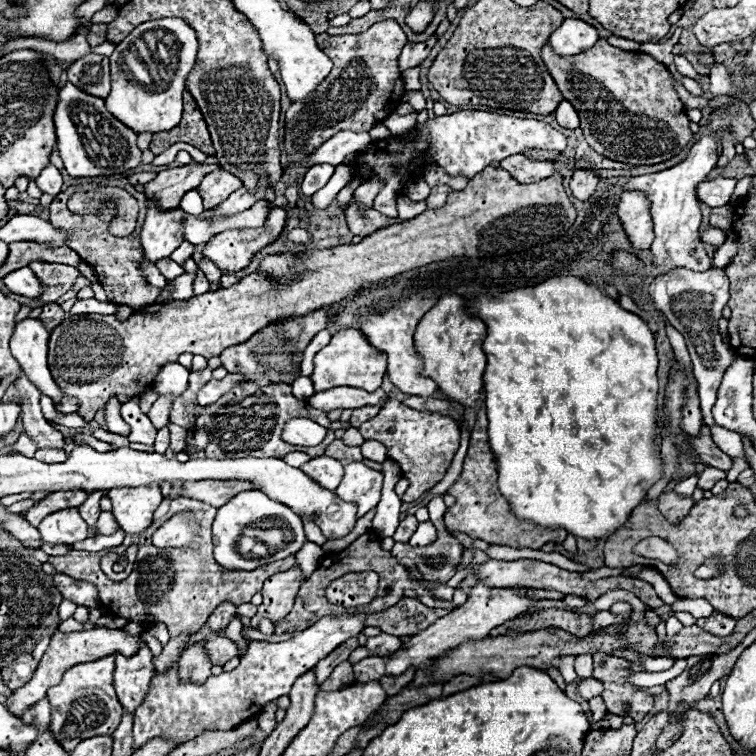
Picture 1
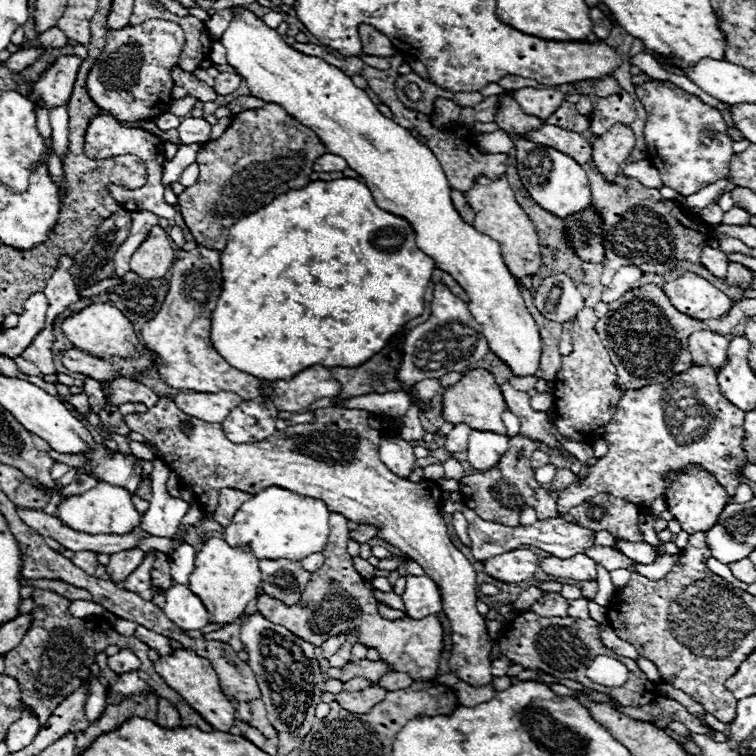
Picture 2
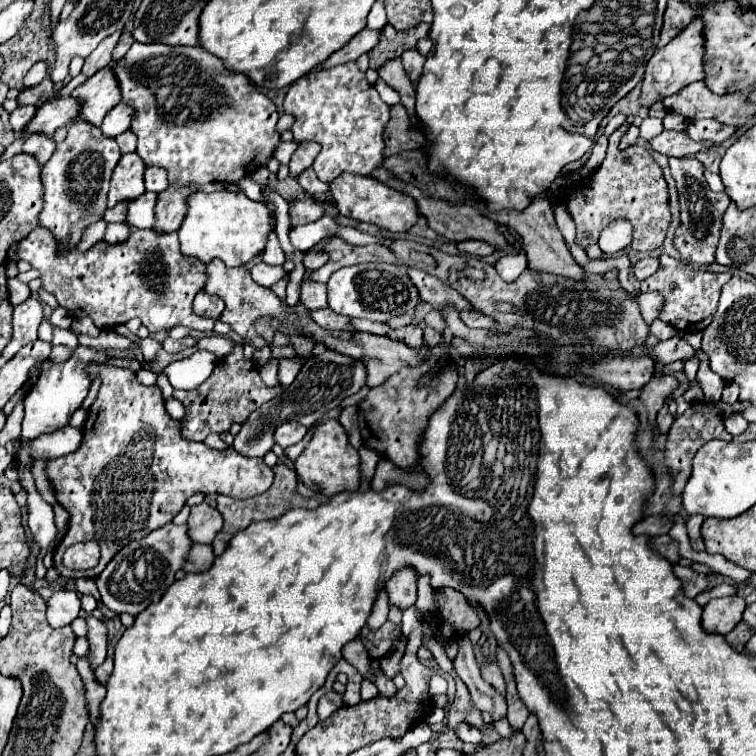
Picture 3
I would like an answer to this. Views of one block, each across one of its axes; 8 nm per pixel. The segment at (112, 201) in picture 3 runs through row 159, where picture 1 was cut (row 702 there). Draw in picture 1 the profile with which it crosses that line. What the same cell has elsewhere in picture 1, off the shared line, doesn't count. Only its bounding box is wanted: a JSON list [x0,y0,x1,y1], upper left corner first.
[114,634,154,712]

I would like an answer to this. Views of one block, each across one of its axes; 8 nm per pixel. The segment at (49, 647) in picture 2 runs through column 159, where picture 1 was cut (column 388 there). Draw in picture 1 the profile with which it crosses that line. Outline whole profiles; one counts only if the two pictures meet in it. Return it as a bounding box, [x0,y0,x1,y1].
[380,666,414,696]

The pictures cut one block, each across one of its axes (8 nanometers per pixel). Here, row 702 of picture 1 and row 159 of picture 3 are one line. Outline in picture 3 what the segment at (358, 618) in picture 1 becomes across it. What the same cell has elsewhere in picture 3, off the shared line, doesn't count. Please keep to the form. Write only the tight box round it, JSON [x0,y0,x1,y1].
[114,42,280,186]

